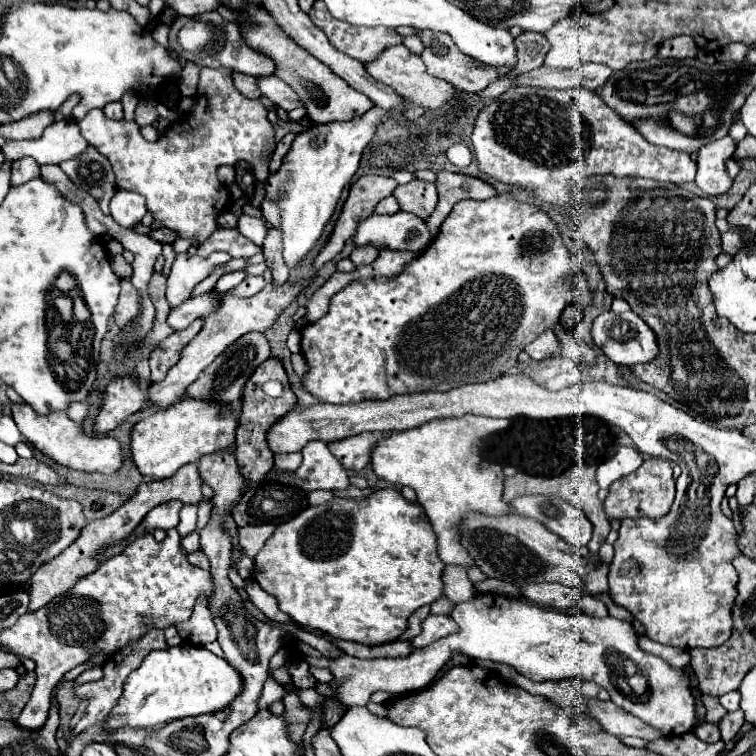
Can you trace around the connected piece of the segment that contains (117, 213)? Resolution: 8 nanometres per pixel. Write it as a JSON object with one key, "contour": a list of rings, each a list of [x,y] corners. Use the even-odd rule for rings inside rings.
{"contour":[[[118,190],[110,202],[110,216],[124,228],[134,228],[136,224],[140,224],[146,212],[146,200],[136,192]]]}

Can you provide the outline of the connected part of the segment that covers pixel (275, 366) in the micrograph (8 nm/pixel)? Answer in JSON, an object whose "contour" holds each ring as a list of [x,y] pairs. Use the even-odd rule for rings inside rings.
{"contour":[[[266,360],[262,366],[256,368],[256,372],[250,376],[250,380],[246,382],[244,386],[244,392],[242,392],[242,414],[240,414],[240,426],[236,430],[236,448],[234,448],[234,456],[238,460],[238,466],[240,466],[240,472],[244,476],[248,476],[248,480],[254,484],[254,482],[262,482],[266,478],[266,472],[274,466],[274,460],[272,460],[272,452],[266,444],[266,432],[270,430],[270,426],[280,418],[284,416],[288,410],[292,410],[296,406],[296,396],[294,392],[290,390],[288,386],[288,376],[282,368],[282,364],[278,360]],[[268,380],[276,380],[282,384],[282,396],[278,398],[272,398],[268,396],[262,386],[268,382]]]}

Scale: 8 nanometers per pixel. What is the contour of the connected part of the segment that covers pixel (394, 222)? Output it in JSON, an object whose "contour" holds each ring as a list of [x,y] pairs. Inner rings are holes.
{"contour":[[[396,212],[390,216],[368,216],[366,222],[358,224],[354,242],[358,246],[372,244],[376,248],[418,252],[430,244],[430,236],[426,220],[410,212]]]}

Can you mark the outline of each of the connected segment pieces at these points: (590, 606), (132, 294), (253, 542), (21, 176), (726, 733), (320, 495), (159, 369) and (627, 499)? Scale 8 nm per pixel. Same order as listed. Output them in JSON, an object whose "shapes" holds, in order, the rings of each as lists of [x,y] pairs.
{"shapes":[[[[589,594],[581,596],[578,606],[576,606],[575,609],[579,613],[590,614],[590,616],[597,618],[609,615],[608,608],[605,603]]],[[[122,280],[122,290],[120,290],[120,304],[116,306],[114,320],[120,328],[132,324],[142,312],[140,306],[140,292],[130,284],[130,280]]],[[[260,524],[260,526],[244,526],[238,530],[238,538],[242,548],[250,558],[256,556],[256,552],[264,546],[264,542],[274,534],[274,524]]],[[[21,158],[11,165],[11,186],[19,186],[40,174],[40,164],[34,158]]],[[[740,710],[728,712],[728,714],[718,722],[720,732],[722,732],[722,740],[724,740],[724,742],[732,742],[732,740],[736,738],[736,734],[740,732],[742,724],[744,724],[744,716],[742,716]]],[[[314,490],[314,492],[308,494],[308,502],[310,502],[312,506],[326,504],[326,502],[330,502],[330,500],[334,500],[334,498],[336,498],[336,496],[334,496],[332,492],[328,492],[328,490]]],[[[198,318],[186,330],[170,334],[164,342],[158,344],[158,348],[152,350],[152,354],[150,354],[152,382],[158,382],[166,376],[166,370],[170,370],[180,360],[182,348],[202,330],[202,326],[204,326],[204,318]]],[[[650,458],[650,460],[644,460],[644,464],[636,472],[616,480],[610,486],[610,494],[604,500],[604,512],[608,520],[640,518],[640,516],[658,520],[670,512],[674,502],[674,492],[676,492],[676,484],[672,478],[672,464],[666,460]]]]}

